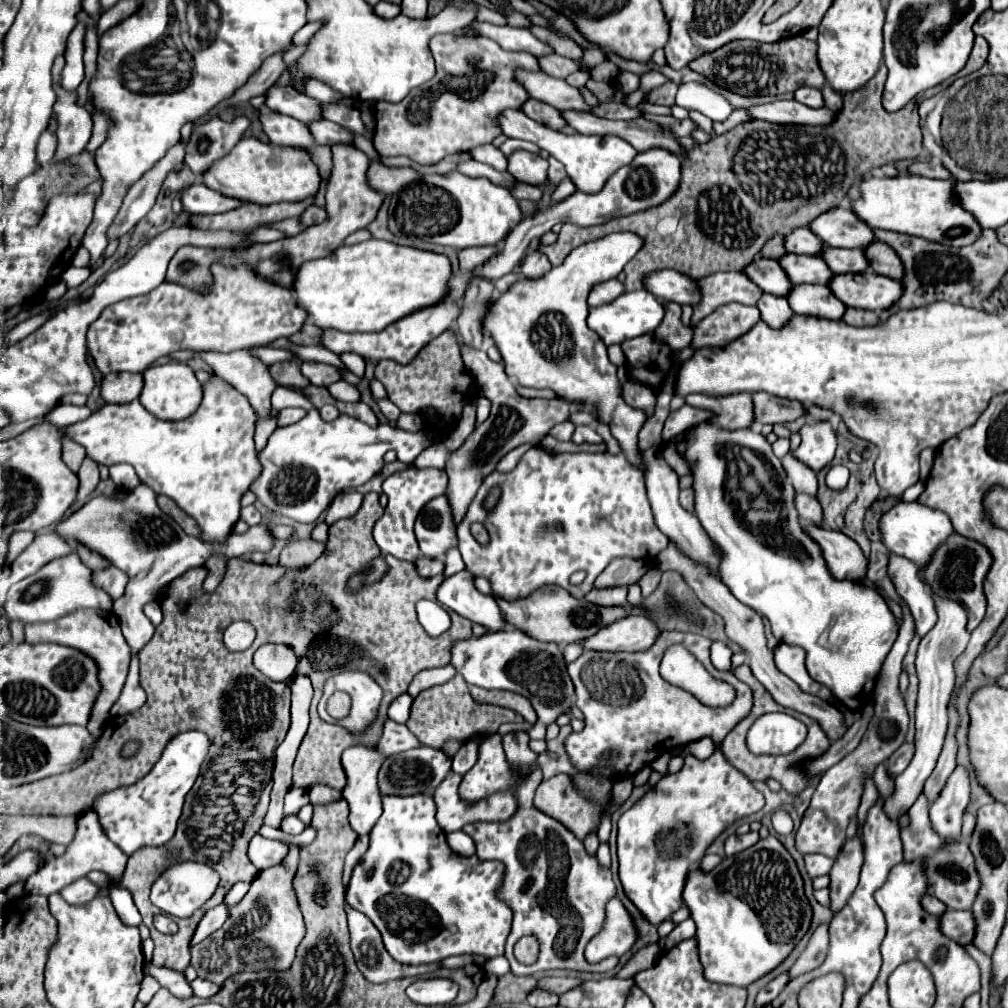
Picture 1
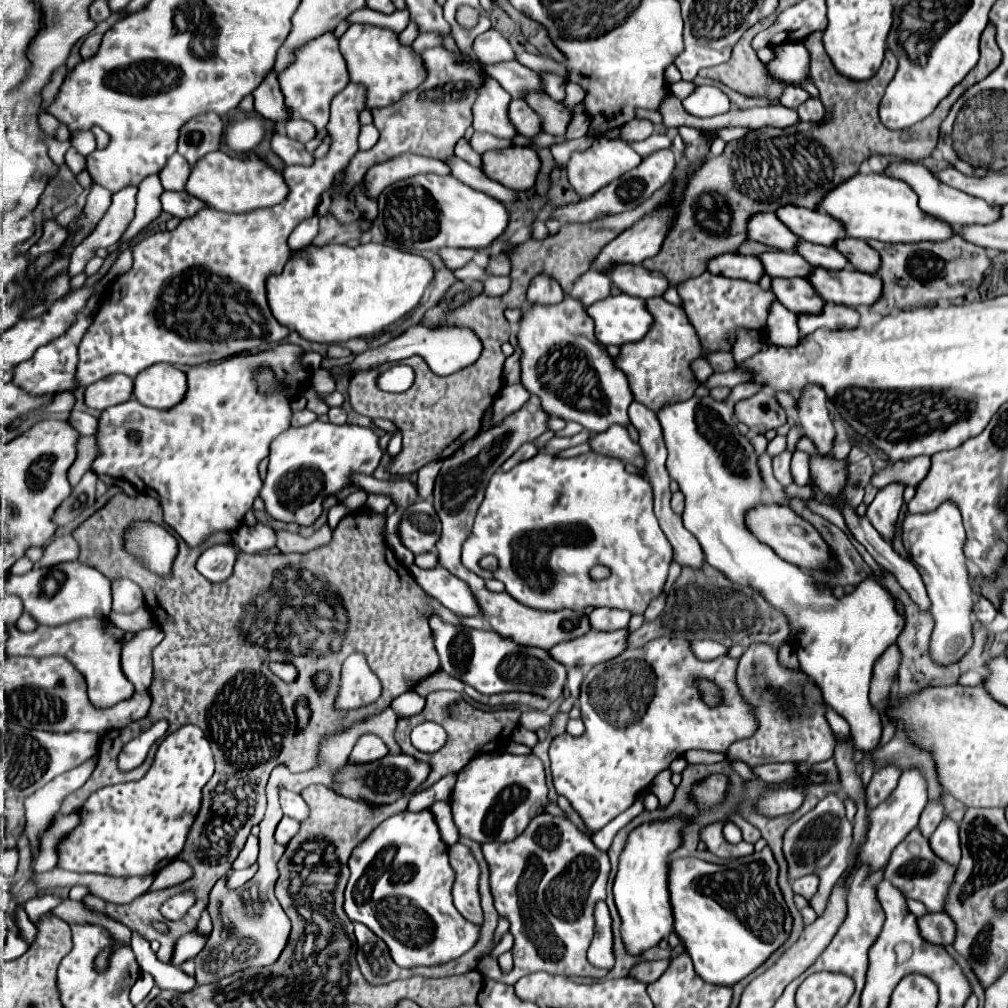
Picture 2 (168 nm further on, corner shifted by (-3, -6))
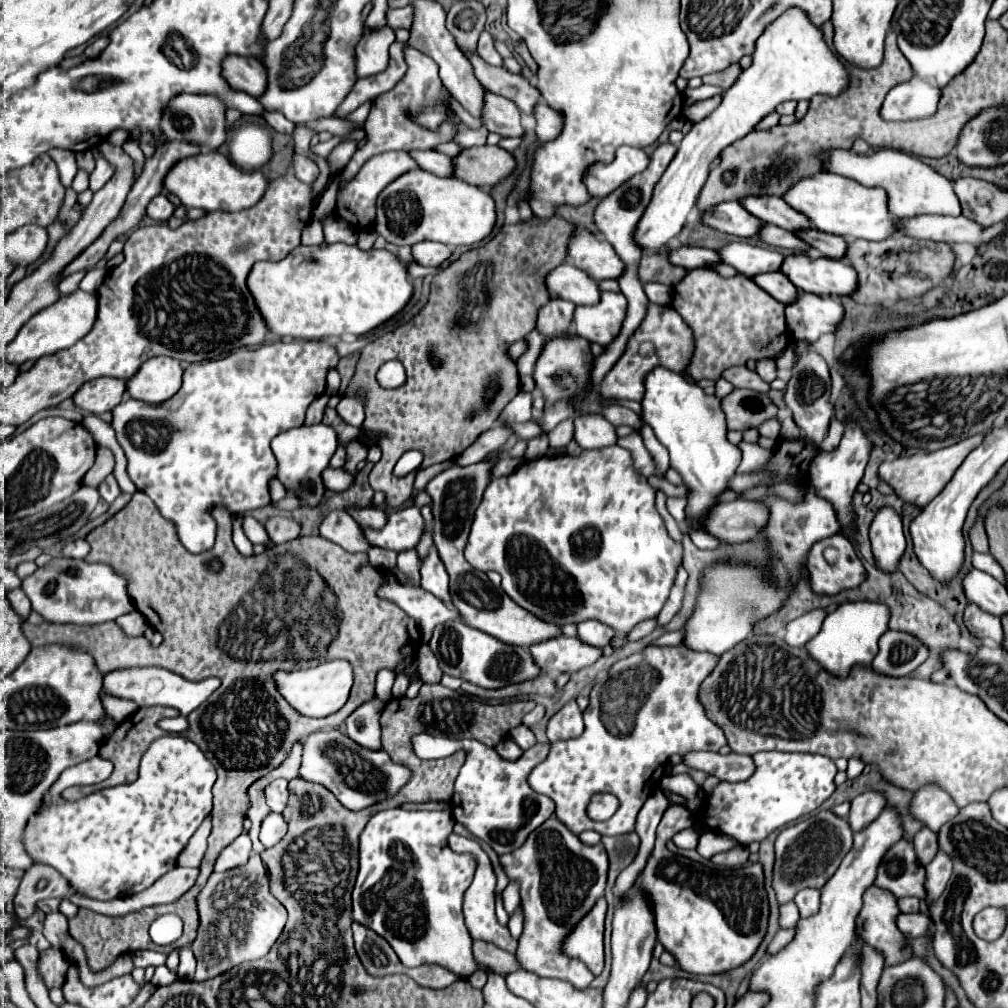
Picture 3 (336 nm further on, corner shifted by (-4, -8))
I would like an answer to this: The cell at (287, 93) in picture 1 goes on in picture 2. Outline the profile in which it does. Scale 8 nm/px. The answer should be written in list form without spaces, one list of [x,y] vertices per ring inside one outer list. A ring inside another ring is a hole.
[[[273,71],[267,73],[267,79],[263,79],[263,83],[251,95],[255,99],[255,111],[265,119],[281,123],[287,117],[291,117],[283,103],[279,81],[277,81],[277,75],[273,75]]]

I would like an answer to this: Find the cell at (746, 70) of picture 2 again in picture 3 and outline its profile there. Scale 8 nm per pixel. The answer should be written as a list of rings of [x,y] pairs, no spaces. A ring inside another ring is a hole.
[[[732,63],[728,69],[724,69],[724,71],[720,71],[720,73],[710,73],[710,75],[706,75],[702,81],[704,81],[704,83],[710,83],[710,85],[718,85],[718,87],[722,87],[724,91],[728,91],[728,87],[732,87],[732,85],[736,83],[736,79],[740,77],[740,73],[742,73],[740,63]]]

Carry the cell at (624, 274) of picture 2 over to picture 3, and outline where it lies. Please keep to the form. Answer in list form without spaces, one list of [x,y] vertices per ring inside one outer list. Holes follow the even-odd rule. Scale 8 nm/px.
[[[580,229],[574,233],[574,241],[570,243],[570,261],[586,271],[592,279],[620,279],[626,271],[624,261],[616,255],[614,247],[608,241],[594,237],[588,229]]]

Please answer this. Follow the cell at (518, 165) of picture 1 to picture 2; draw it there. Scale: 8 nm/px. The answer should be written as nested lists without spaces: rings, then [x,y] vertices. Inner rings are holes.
[[[507,147],[503,151],[487,151],[481,157],[485,175],[515,191],[533,187],[541,165],[535,149],[531,147]]]

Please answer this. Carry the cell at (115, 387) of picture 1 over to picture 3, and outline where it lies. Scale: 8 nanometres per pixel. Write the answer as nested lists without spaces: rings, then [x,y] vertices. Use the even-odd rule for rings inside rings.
[[[100,377],[82,385],[76,395],[72,397],[74,403],[94,415],[112,411],[126,395],[126,383],[112,377]]]

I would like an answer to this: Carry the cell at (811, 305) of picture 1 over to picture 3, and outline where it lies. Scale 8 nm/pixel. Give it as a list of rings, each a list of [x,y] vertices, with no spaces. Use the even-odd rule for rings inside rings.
[[[762,273],[752,277],[752,281],[784,305],[798,299],[798,289],[792,285],[792,281],[788,281],[788,277],[784,277],[784,273]]]

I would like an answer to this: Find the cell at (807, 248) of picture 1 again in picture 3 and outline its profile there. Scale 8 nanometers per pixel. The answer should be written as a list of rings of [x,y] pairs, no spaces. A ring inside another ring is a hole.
[[[726,201],[716,205],[716,209],[710,209],[702,215],[702,223],[740,239],[754,239],[764,227],[764,223],[752,217],[752,213],[748,213],[738,201]]]

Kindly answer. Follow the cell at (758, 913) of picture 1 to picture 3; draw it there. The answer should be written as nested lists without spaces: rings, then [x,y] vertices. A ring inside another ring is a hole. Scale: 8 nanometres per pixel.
[[[670,801],[670,807],[664,811],[664,817],[670,817],[670,819],[662,819],[662,823],[666,823],[666,827],[658,829],[656,847],[654,847],[652,855],[648,857],[646,869],[636,879],[634,887],[642,889],[650,895],[650,901],[652,901],[654,913],[656,913],[658,939],[676,957],[678,965],[684,971],[698,973],[698,975],[728,973],[728,971],[744,965],[748,959],[752,959],[752,955],[756,953],[756,949],[760,947],[760,943],[764,941],[764,935],[768,931],[770,907],[768,907],[768,895],[764,889],[764,869],[760,863],[750,863],[750,865],[742,865],[742,867],[734,867],[734,869],[732,867],[708,867],[706,869],[700,863],[688,861],[686,857],[670,853],[666,849],[664,841],[668,841],[678,831],[694,825],[694,817],[686,807],[672,803],[672,801]]]

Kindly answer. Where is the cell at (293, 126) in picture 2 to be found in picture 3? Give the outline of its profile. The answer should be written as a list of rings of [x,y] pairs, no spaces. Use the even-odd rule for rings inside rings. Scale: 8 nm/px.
[[[266,111],[264,113],[264,119],[266,119],[266,123],[274,129],[274,131],[278,131],[278,133],[288,133],[288,135],[292,135],[294,133],[294,123],[290,123],[282,113],[278,113],[278,111]]]

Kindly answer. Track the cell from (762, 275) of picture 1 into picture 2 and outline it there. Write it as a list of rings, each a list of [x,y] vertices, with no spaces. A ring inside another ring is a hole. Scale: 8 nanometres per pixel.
[[[717,255],[715,259],[707,261],[707,271],[717,273],[717,275],[727,275],[727,277],[739,277],[747,281],[759,281],[763,275],[761,263],[757,263],[755,257],[747,255]]]

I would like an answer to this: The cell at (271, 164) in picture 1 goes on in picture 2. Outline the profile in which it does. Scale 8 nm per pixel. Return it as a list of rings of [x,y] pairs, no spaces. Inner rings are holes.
[[[223,151],[207,153],[195,167],[185,183],[185,191],[197,199],[201,199],[207,207],[225,211],[225,213],[247,213],[259,207],[273,207],[287,197],[287,185],[283,183],[283,175],[271,169],[265,161],[251,155],[249,159],[229,157]]]

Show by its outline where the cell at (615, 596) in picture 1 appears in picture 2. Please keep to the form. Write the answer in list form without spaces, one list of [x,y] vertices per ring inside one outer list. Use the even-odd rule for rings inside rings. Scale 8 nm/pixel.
[[[607,607],[593,609],[591,615],[589,615],[591,629],[595,629],[595,631],[625,629],[627,623],[629,623],[629,619],[631,619],[631,613],[621,611],[621,609],[607,609]]]

